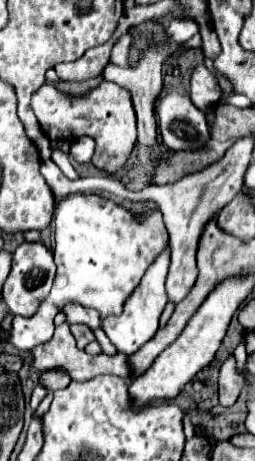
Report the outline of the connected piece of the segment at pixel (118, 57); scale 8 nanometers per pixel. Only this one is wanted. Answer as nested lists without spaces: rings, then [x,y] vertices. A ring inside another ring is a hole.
[[[129,33],[124,34],[114,45],[110,62],[123,67],[129,66],[128,56],[132,49],[132,37]]]

